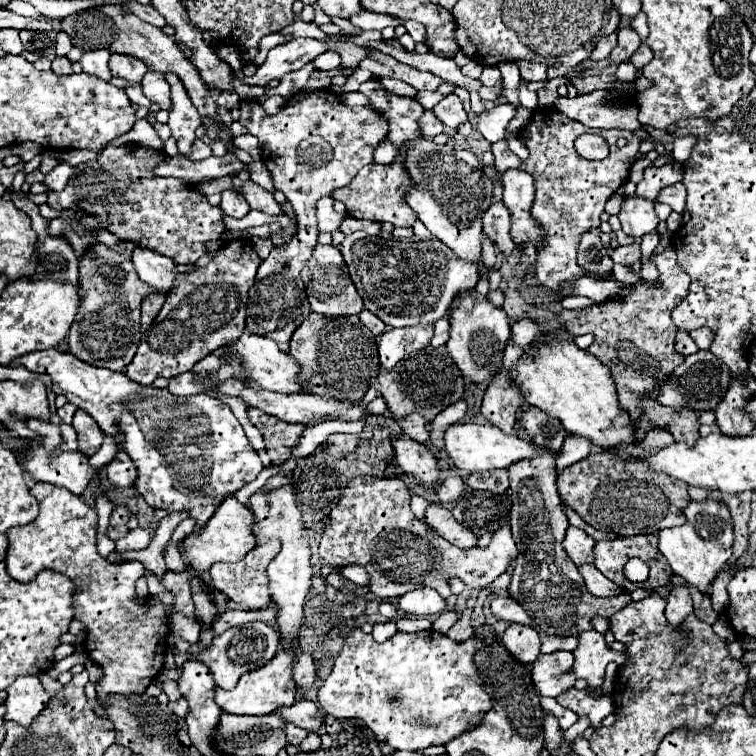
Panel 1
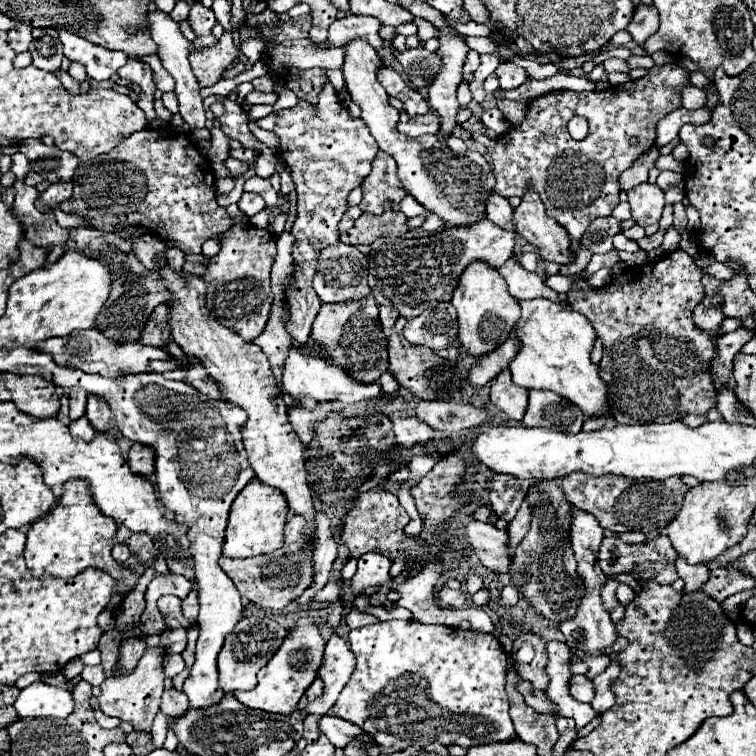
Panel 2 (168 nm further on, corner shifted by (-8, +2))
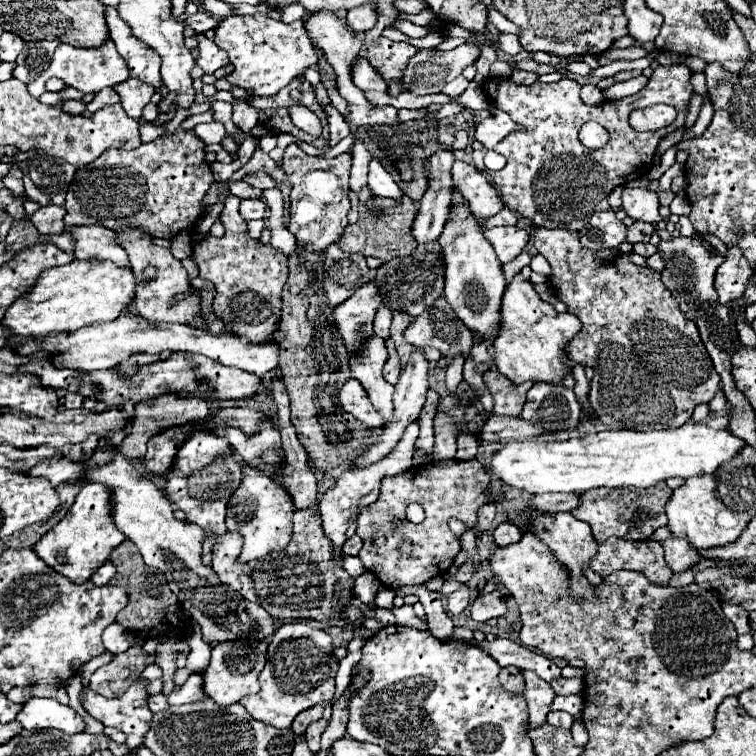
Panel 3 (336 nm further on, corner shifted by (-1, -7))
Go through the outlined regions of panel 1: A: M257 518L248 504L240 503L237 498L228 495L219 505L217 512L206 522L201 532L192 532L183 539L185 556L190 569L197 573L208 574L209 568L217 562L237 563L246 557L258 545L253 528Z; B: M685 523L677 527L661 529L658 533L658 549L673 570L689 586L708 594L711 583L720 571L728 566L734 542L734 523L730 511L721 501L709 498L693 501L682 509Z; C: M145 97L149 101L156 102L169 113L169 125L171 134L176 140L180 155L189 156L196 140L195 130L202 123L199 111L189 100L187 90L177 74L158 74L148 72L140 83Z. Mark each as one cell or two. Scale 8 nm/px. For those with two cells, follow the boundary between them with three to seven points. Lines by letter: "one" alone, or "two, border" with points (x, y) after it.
A: one
B: one
C: two, border (164, 74), (164, 79), (169, 85), (169, 110)

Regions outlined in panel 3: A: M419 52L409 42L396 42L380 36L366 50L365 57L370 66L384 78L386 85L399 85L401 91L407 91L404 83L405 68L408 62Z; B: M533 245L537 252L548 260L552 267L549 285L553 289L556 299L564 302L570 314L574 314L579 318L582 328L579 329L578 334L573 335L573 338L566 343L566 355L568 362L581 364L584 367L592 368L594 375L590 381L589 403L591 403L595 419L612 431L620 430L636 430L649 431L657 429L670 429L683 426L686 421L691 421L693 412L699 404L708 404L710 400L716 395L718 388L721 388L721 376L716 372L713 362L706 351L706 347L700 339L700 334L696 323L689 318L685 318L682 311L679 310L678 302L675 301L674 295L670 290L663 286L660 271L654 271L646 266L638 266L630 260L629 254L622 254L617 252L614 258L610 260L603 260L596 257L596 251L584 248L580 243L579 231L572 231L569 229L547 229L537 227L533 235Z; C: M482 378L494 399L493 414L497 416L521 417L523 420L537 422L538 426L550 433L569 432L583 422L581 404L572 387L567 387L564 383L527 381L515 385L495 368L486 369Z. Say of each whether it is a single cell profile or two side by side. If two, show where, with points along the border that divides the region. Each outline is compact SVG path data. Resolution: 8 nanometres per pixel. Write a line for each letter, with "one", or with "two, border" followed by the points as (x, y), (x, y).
A: one
B: one
C: two, border (533, 383), (526, 392), (525, 402), (519, 413), (520, 416)

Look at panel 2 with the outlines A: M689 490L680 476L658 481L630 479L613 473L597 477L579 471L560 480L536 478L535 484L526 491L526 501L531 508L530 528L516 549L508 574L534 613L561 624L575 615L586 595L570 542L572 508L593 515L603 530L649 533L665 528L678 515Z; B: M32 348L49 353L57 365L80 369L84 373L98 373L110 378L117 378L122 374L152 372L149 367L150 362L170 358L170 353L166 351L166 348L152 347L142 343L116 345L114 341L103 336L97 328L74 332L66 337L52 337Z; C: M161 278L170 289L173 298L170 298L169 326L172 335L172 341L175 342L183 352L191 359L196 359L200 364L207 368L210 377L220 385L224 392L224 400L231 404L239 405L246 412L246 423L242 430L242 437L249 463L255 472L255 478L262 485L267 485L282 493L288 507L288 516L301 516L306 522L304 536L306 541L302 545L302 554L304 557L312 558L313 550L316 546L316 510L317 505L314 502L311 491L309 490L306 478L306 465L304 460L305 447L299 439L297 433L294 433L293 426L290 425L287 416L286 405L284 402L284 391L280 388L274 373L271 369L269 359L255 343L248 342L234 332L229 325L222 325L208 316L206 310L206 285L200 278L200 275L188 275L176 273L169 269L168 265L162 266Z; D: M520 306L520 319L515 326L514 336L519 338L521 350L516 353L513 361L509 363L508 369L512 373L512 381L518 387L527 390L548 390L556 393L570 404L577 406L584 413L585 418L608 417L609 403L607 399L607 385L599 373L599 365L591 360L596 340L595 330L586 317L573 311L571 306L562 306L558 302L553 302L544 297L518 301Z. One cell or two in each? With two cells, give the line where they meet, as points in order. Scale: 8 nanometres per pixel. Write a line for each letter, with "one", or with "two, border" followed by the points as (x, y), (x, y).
A: two, border (560, 480), (560, 489), (572, 507)
B: one
C: one
D: one

